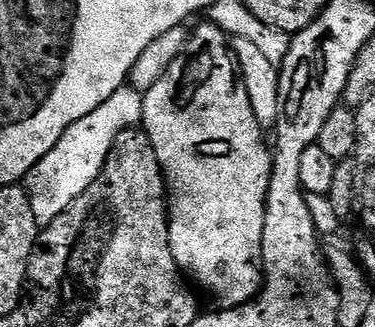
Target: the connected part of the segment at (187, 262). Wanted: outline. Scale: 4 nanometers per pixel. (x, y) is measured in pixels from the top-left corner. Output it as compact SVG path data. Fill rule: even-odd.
M200 22L191 29L188 44L183 52L150 86L150 90L143 93L144 100L144 124L143 131L148 133L150 142L154 146L154 154L160 163L160 171L164 173L166 185L166 203L168 205L168 245L172 251L172 257L176 259L176 265L180 267L181 273L193 276L208 292L213 292L224 308L236 308L240 304L246 304L259 293L262 287L262 234L264 233L264 207L268 197L270 186L270 174L272 173L273 153L264 145L265 129L260 127L256 120L254 110L250 106L250 98L246 86L238 75L238 65L234 59L234 53L230 47L230 40L218 25L211 22Z

